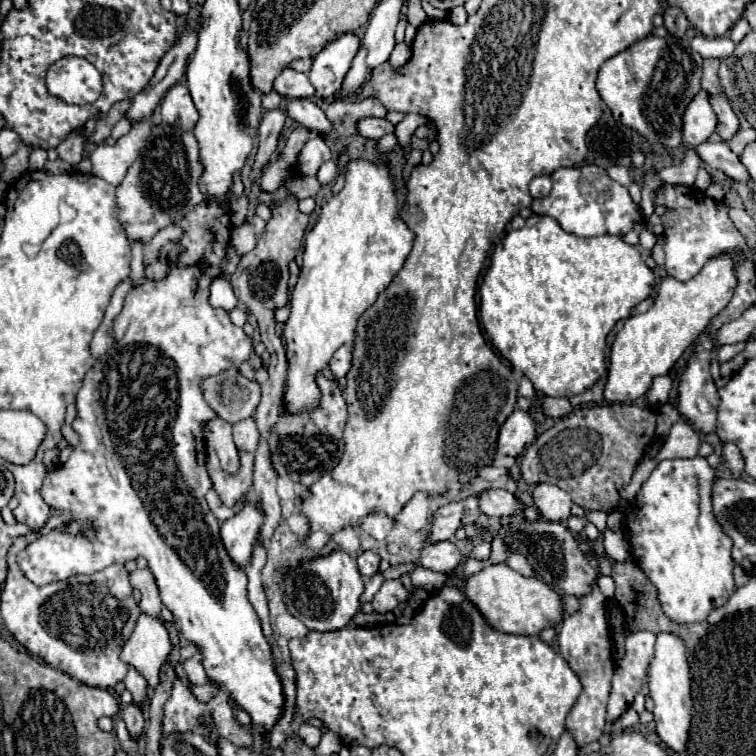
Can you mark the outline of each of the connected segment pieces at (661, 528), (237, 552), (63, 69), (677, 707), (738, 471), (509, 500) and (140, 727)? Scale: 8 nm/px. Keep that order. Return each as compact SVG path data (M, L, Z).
M694 457L694 459L674 459L674 461L660 461L654 471L650 473L650 477L644 481L642 489L638 491L636 495L636 503L634 503L634 509L632 509L632 515L628 521L632 521L632 525L626 525L626 535L630 539L630 547L632 547L632 557L634 561L638 563L638 567L646 573L646 577L652 581L652 585L656 587L658 591L658 601L662 605L662 611L676 623L696 623L696 621L706 621L706 617L710 615L712 609L716 607L722 607L730 595L736 591L734 587L734 575L732 575L732 567L734 567L734 561L732 561L732 555L730 555L730 549L732 549L732 541L728 541L728 537L724 537L724 531L720 529L720 525L716 525L716 521L712 521L712 481L716 479L716 473L714 469L708 465L708 461L704 457Z
M258 501L244 503L244 507L234 517L222 521L222 525L220 525L222 541L224 541L230 557L240 567L246 567L246 563L250 561L262 523L264 523L264 513L262 513Z
M65 56L48 69L46 87L54 97L66 103L86 105L100 97L102 77L90 61Z
M658 633L656 639L656 655L652 659L652 665L648 669L648 687L650 697L654 699L654 723L658 737L676 753L680 753L686 747L688 741L688 729L690 729L690 713L693 702L690 697L690 667L686 659L686 649L680 637L670 633Z
M724 443L722 445L722 457L726 461L726 465L734 471L734 475L742 475L742 469L744 469L744 459L742 459L742 453L740 449L734 445L734 443Z
M486 489L478 495L478 509L488 517L512 517L522 511L522 505L506 489Z
M130 703L126 709L122 709L120 717L124 719L128 733L132 737L136 737L136 739L142 739L142 733L144 733L144 717L142 717L142 711L138 709L138 705Z

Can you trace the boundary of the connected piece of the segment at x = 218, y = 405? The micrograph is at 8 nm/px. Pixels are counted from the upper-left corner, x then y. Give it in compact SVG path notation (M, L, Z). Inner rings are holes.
M226 369L214 377L202 379L200 391L210 409L232 425L252 417L260 403L260 385L246 379L238 369Z

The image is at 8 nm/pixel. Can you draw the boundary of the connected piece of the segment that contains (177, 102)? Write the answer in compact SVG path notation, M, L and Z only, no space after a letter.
M174 85L160 103L160 115L166 125L178 125L184 131L194 131L198 121L198 111L192 103L190 91L186 85Z

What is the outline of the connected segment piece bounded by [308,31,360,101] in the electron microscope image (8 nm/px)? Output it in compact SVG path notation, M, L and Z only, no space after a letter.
M348 31L328 41L326 47L314 57L308 77L316 87L316 97L320 101L328 101L328 97L332 97L336 89L340 89L344 75L348 73L358 49L360 37Z

